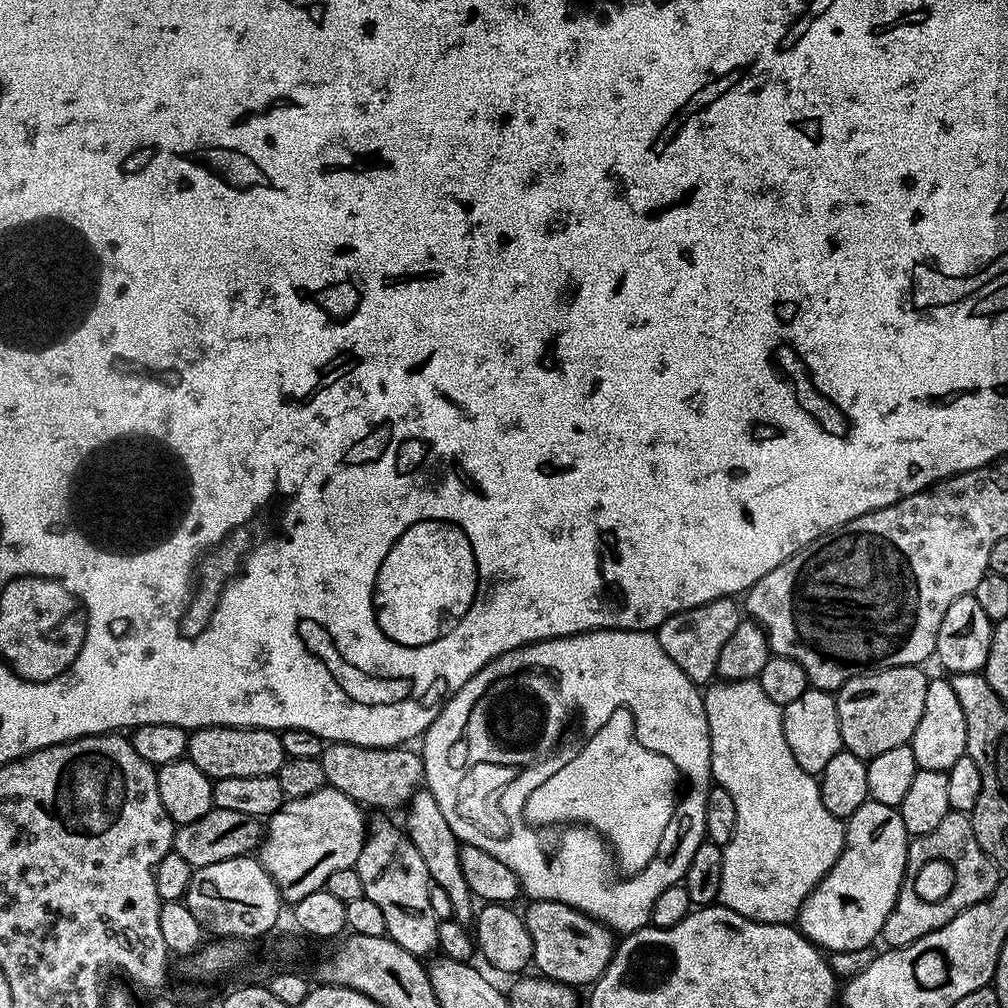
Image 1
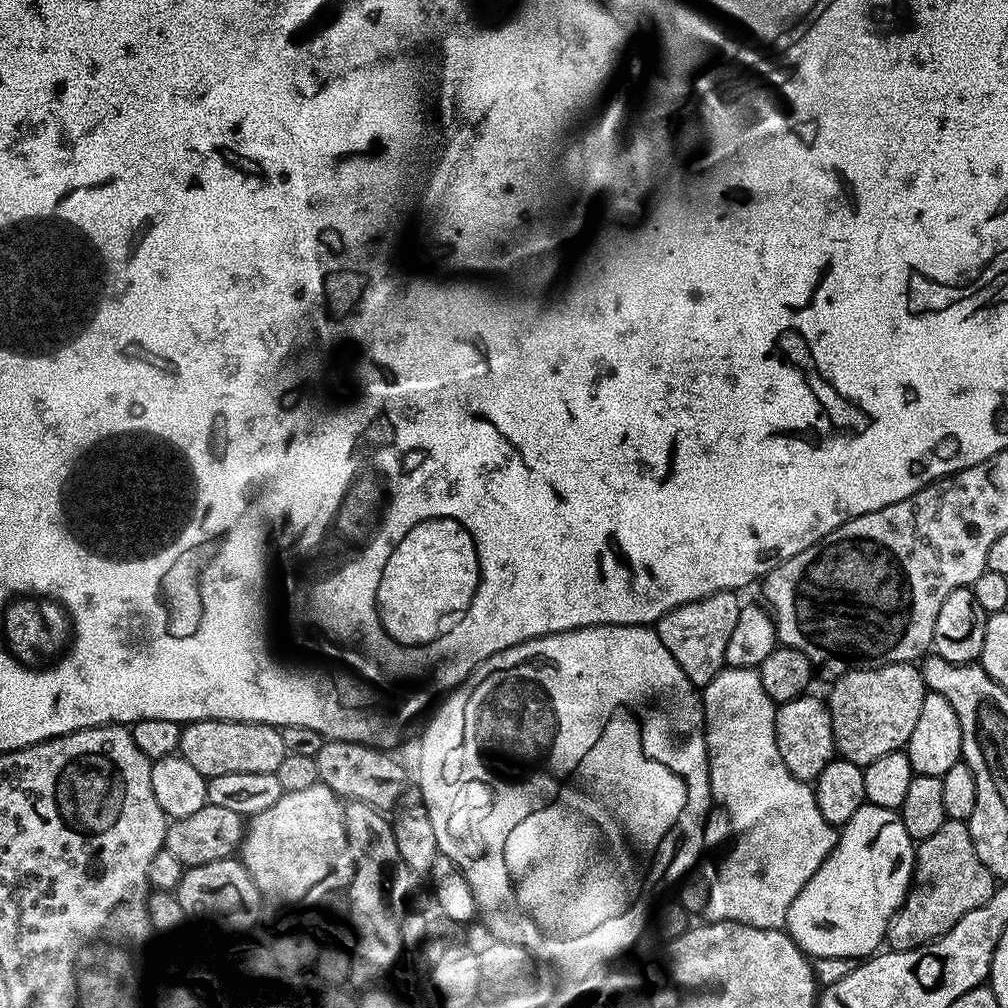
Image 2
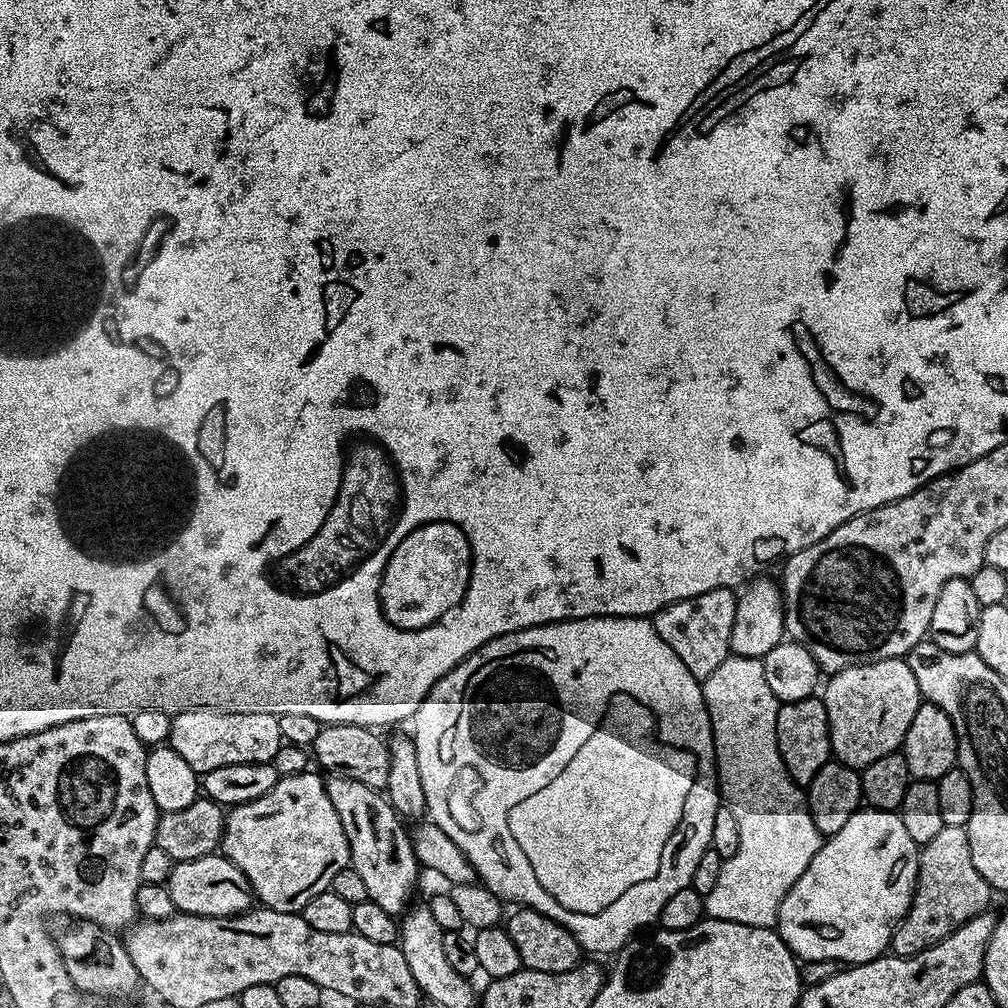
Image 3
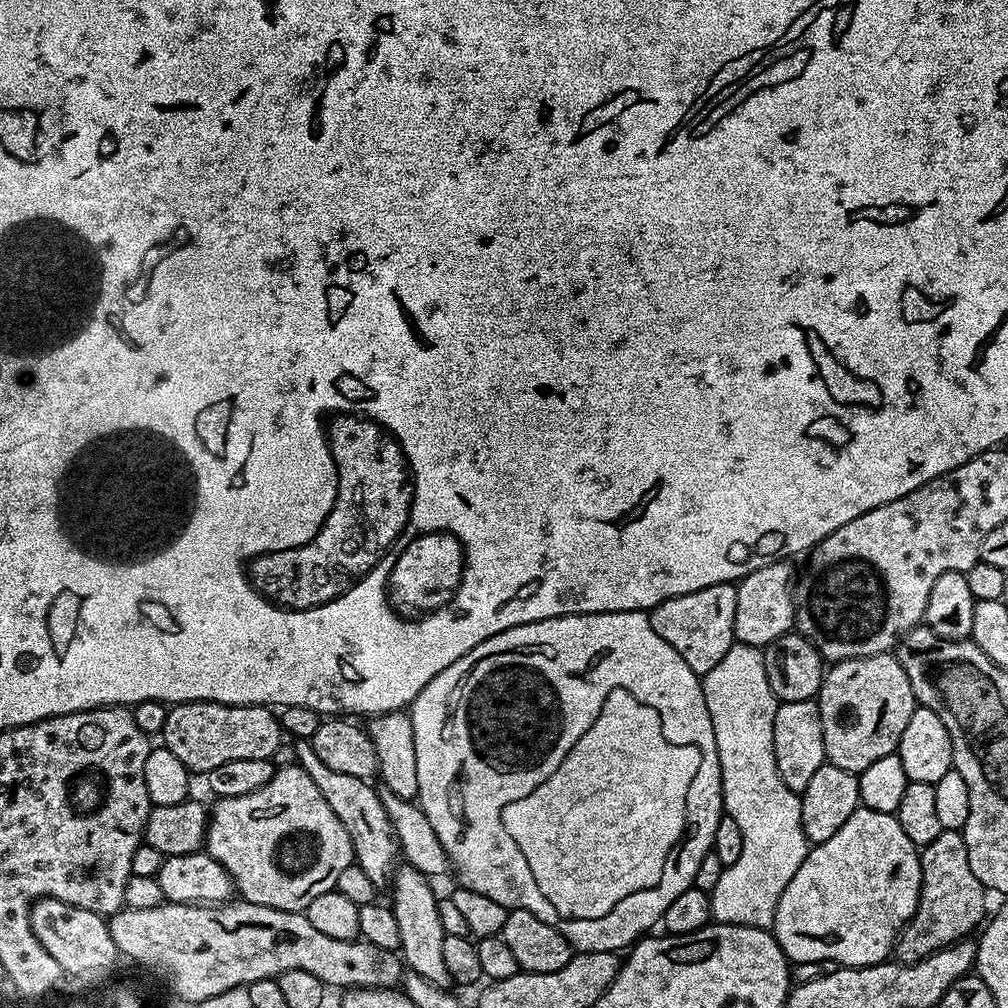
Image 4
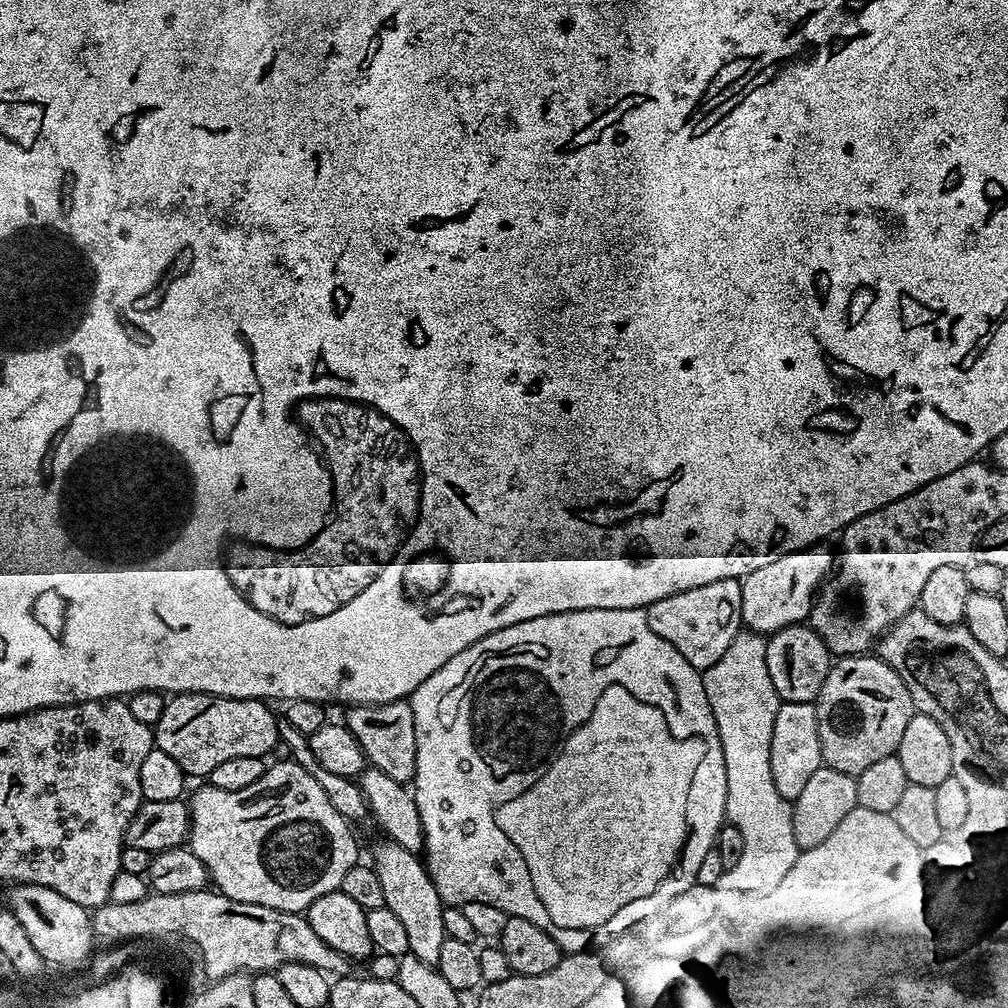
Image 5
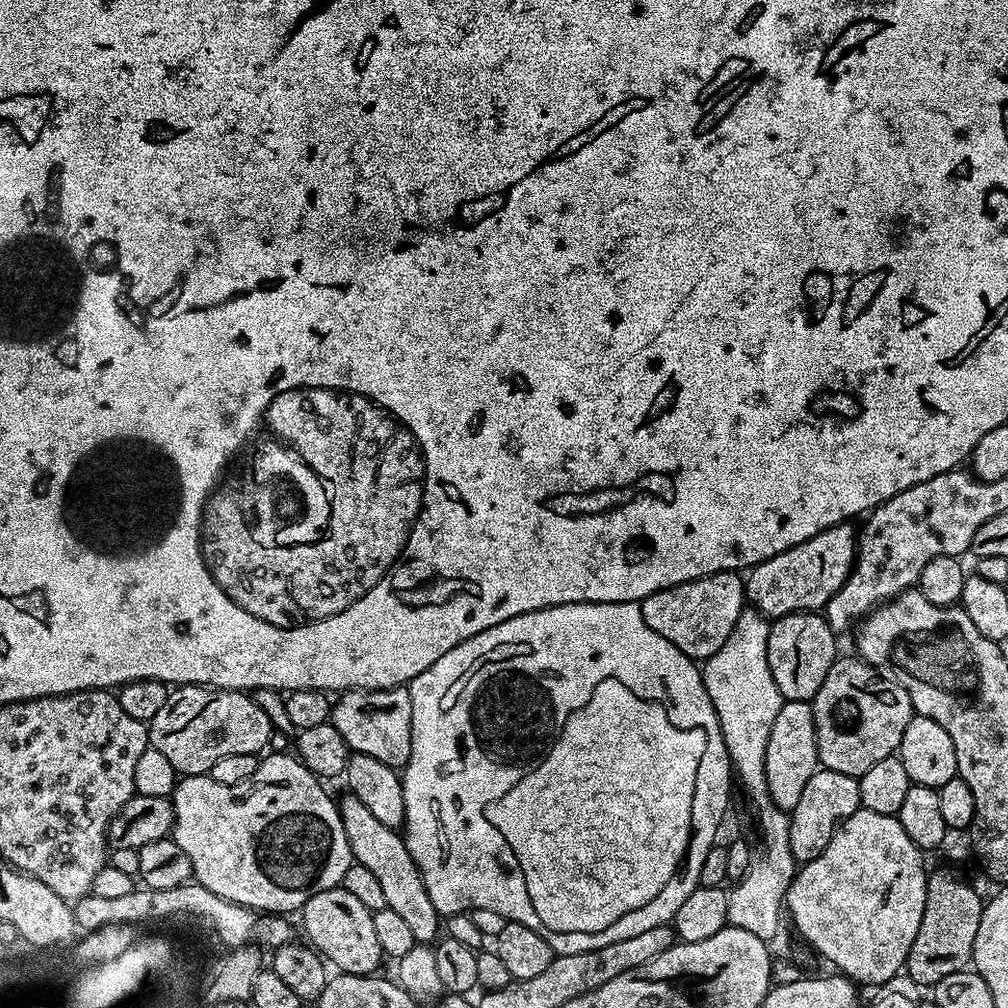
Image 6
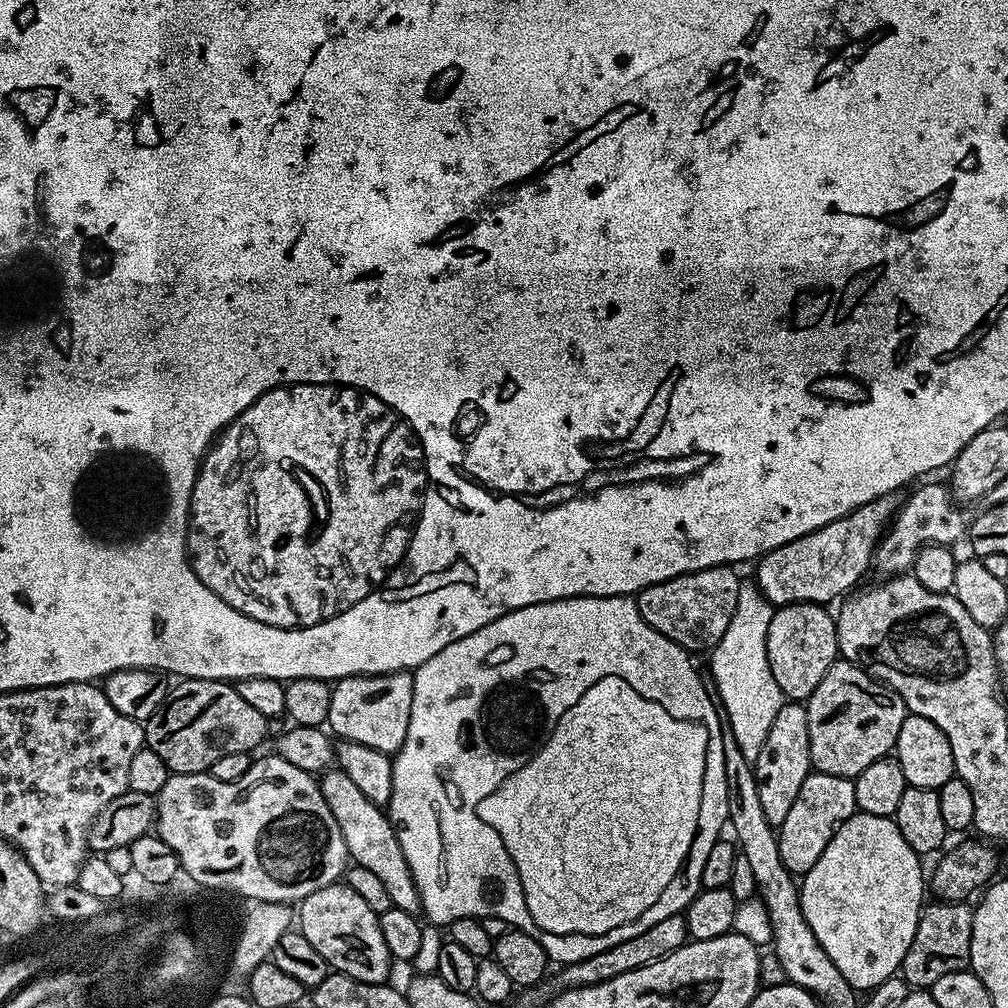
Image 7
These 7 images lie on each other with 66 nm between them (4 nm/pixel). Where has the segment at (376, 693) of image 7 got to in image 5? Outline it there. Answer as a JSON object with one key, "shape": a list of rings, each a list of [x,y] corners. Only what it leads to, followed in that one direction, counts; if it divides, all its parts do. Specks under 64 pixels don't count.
{"shape":[[[407,699],[381,704],[353,704],[347,709],[346,723],[350,734],[358,738],[365,761],[371,767],[383,770],[394,782],[411,785],[418,766],[418,738],[414,734],[414,710]]]}

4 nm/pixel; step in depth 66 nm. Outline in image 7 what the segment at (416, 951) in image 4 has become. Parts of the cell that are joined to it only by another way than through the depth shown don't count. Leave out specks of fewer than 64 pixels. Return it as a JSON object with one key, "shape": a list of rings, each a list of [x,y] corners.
{"shape":[[[334,768],[323,773],[319,785],[322,798],[326,798],[326,806],[330,806],[330,814],[334,814],[334,822],[338,822],[338,830],[342,830],[349,857],[355,863],[366,866],[366,870],[371,870],[385,884],[392,907],[419,913],[418,886],[414,886],[410,866],[402,854],[402,846],[398,846],[396,830],[388,819],[387,811],[381,805],[370,802],[370,798],[366,798],[366,794],[362,794],[362,790],[358,790],[358,786],[340,769]]]}

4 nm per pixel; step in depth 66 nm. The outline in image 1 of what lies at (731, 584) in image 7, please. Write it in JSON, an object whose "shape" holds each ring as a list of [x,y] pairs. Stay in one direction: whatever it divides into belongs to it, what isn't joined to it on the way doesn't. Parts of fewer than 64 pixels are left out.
{"shape":[[[725,598],[706,602],[666,618],[666,622],[662,622],[654,634],[662,650],[666,650],[666,654],[670,654],[671,660],[677,664],[678,670],[682,670],[682,674],[686,674],[686,678],[690,678],[696,685],[704,686],[716,676],[718,654],[722,654],[722,646],[726,646],[730,634],[734,634],[741,619],[741,605],[735,599]]]}

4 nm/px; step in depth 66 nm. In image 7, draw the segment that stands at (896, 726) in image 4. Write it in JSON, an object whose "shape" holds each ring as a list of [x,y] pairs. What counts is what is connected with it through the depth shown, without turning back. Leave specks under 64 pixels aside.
{"shape":[[[837,658],[830,666],[830,670],[826,670],[826,678],[818,682],[818,690],[810,694],[806,707],[813,769],[848,779],[855,779],[862,770],[870,766],[870,763],[887,757],[895,749],[898,733],[906,715],[902,698],[893,688],[889,688],[887,684],[869,674],[859,664],[843,658]]]}

